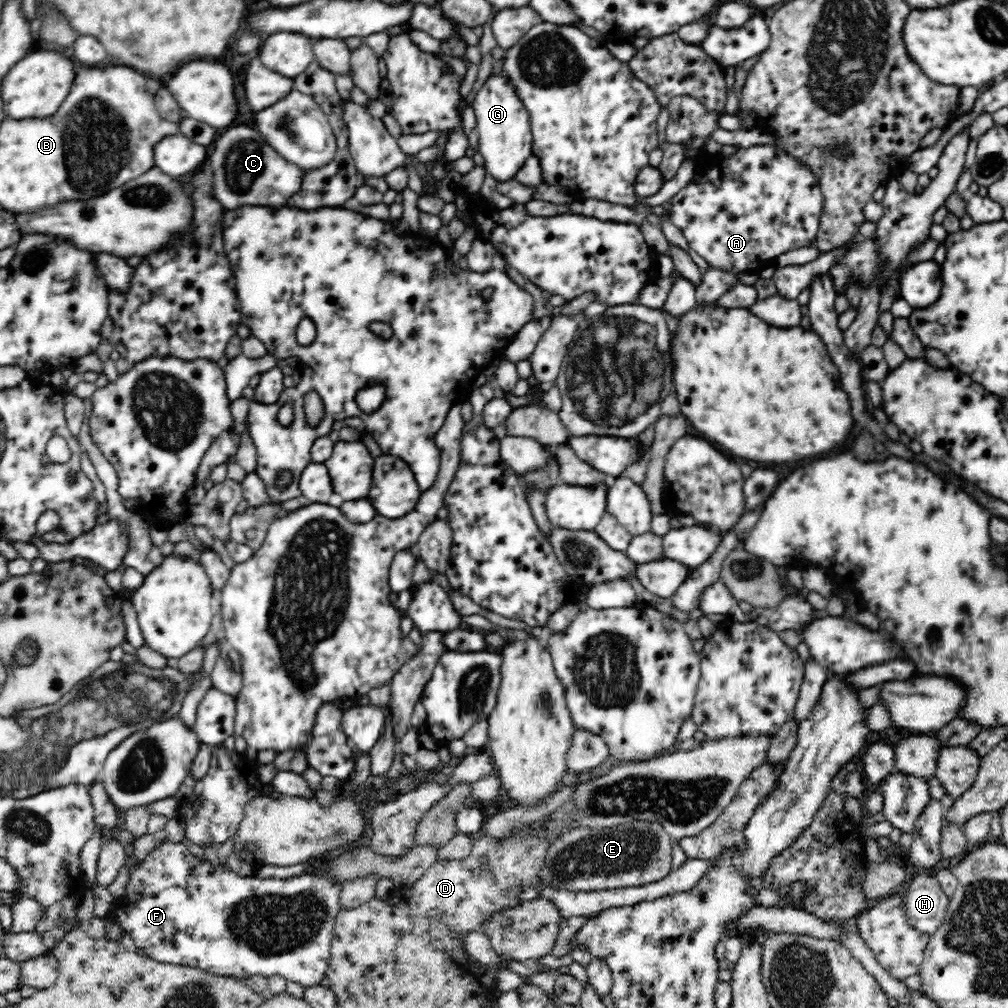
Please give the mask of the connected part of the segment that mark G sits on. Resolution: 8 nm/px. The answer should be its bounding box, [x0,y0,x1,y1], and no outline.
[474,72,533,181]

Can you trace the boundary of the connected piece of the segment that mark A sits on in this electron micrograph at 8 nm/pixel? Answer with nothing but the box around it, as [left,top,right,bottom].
[666,145,824,275]

